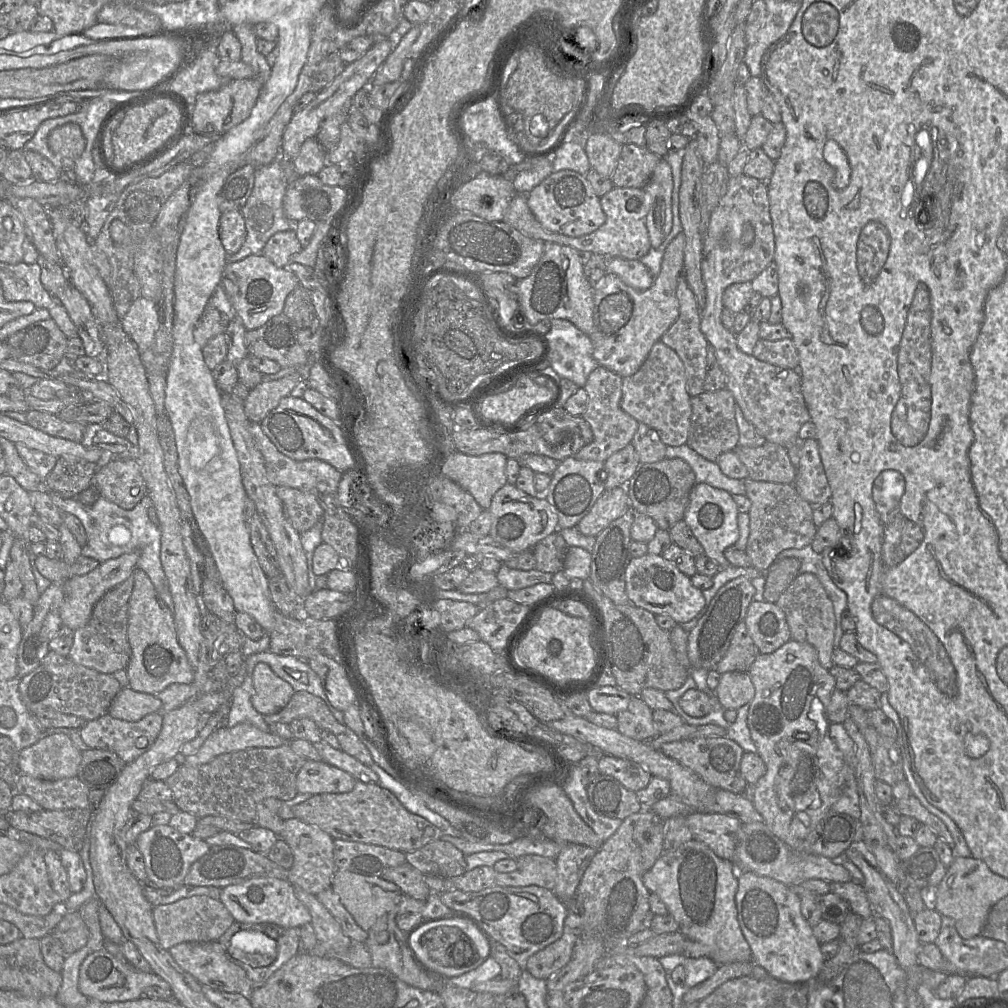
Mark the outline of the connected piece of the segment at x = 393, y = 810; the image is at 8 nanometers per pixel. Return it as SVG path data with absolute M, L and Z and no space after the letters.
M356 781L354 788L347 793L323 793L312 795L306 801L293 807L294 817L311 824L334 839L354 841L383 846L403 853L422 848L431 841L441 839L442 832L425 818L408 811L397 797L378 783Z

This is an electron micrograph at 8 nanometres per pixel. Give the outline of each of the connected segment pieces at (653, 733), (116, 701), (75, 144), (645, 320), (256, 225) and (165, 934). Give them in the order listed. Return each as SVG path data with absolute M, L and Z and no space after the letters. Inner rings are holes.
M632 696L627 709L616 717L617 730L632 739L649 741L660 734L653 720L653 710L639 696Z
M122 688L113 699L108 714L119 720L136 722L151 713L162 712L162 702L156 695Z
M67 123L51 131L48 145L54 153L76 160L82 155L86 142L81 127L76 123Z
M681 231L666 248L661 270L647 290L636 290L612 273L606 273L593 288L593 328L589 338L593 358L599 365L622 378L633 375L642 366L653 345L677 320L679 302L676 290L683 273L684 247L685 235Z
M280 158L268 165L258 167L255 170L255 181L251 195L246 204L241 208L245 220L246 239L238 252L228 255L229 262L240 261L250 255L262 253L267 241L277 232L294 230L298 222L292 221L284 213L283 198L287 189L286 174L282 168Z
M203 895L155 906L152 915L159 942L167 950L184 942L217 941L235 922L234 917L220 899L216 900Z

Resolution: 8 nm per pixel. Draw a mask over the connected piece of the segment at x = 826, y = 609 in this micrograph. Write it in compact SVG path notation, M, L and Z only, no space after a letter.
M812 573L799 574L781 594L776 604L786 616L791 638L812 645L817 651L819 662L825 669L829 670L833 667L836 618L833 603L819 579Z

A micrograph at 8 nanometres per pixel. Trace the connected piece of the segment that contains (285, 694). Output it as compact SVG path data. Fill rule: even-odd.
M258 663L252 675L251 702L262 715L271 715L283 709L295 693L292 686L277 676L266 663Z

